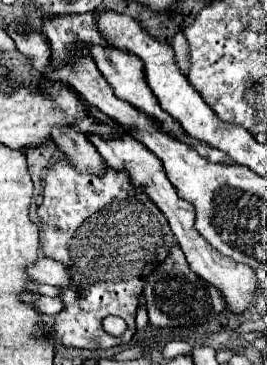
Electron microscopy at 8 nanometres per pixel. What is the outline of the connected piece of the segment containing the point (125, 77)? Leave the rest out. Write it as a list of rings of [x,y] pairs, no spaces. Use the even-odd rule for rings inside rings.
[[[92,46],[90,52],[92,52],[92,56],[94,56],[94,62],[96,62],[98,70],[100,70],[102,76],[110,82],[110,86],[114,88],[114,94],[116,94],[120,100],[132,104],[136,110],[140,110],[140,112],[144,112],[146,116],[154,118],[154,120],[160,124],[160,128],[162,128],[164,132],[168,132],[168,134],[172,134],[172,136],[176,136],[176,138],[180,136],[182,126],[178,126],[178,122],[174,122],[174,118],[170,118],[170,114],[166,114],[166,112],[158,106],[158,100],[156,100],[154,94],[150,92],[150,86],[146,86],[142,62],[140,62],[138,58],[134,58],[132,54],[126,54],[126,52],[118,50],[118,48]]]

